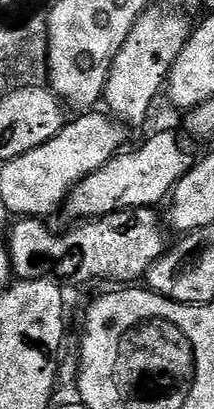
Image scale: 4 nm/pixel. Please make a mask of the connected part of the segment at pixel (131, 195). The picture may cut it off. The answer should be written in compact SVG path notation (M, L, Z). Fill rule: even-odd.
M160 132L157 136L152 136L137 152L121 151L106 166L102 166L97 172L92 172L83 180L72 187L68 193L66 209L72 218L99 218L123 209L125 205L129 209L134 208L156 208L163 205L172 195L172 189L176 183L184 176L185 172L192 167L193 157L188 157L188 152L184 149L184 144L172 132Z

